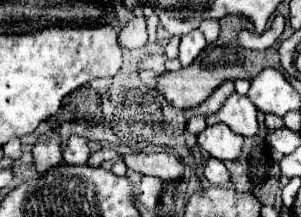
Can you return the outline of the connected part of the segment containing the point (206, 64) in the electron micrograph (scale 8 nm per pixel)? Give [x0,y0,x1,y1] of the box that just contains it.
[157,16,283,110]

